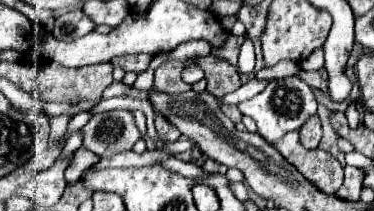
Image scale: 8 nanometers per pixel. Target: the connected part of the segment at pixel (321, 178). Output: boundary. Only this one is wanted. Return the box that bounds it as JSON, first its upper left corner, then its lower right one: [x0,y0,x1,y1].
[274,131,342,193]

